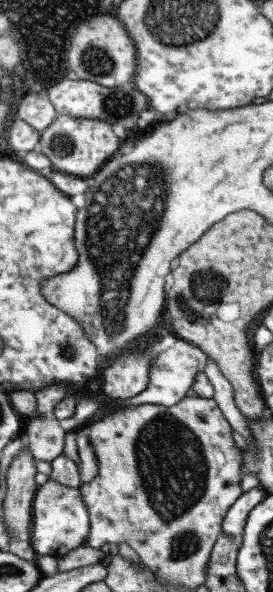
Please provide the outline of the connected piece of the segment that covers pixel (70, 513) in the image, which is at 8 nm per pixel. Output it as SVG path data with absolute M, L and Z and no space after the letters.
M49 478L37 486L31 503L31 523L28 531L30 544L37 557L50 555L58 559L71 549L86 545L89 519L79 489L60 485Z

